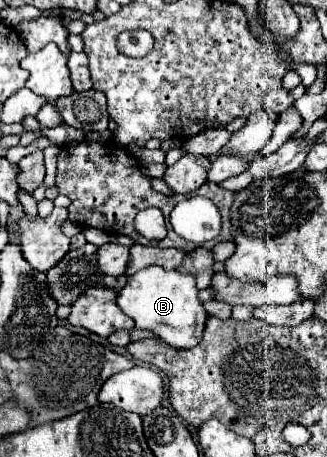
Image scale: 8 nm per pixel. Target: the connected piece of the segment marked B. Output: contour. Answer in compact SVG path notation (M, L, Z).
M158 265L146 267L134 273L128 283L118 291L116 303L128 317L134 319L136 329L152 331L172 349L192 349L202 339L208 315L198 301L198 287L194 275L186 275L180 271L164 271Z

